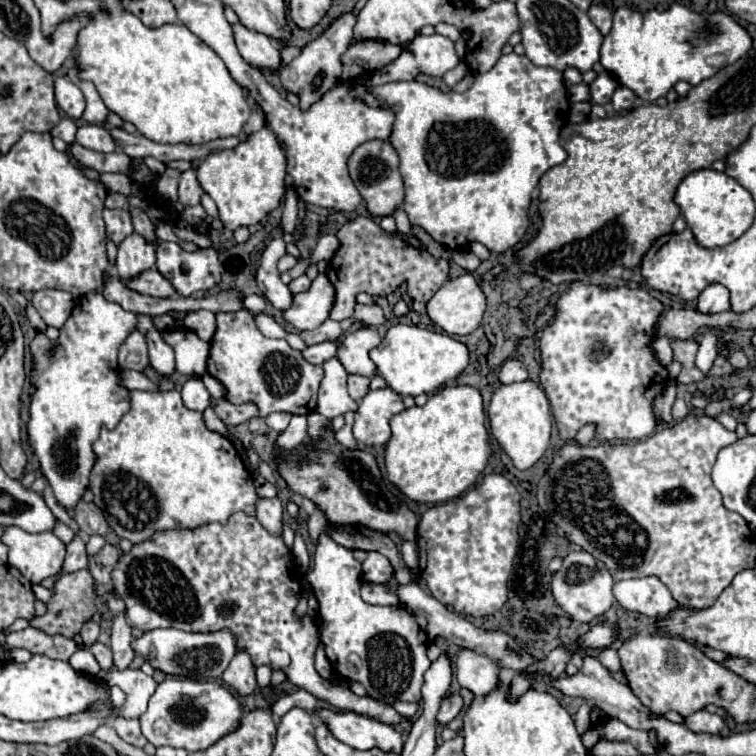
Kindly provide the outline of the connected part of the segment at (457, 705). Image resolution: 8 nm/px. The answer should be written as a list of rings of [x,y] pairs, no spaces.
[[[447,696],[445,700],[443,700],[443,704],[441,704],[441,708],[439,708],[439,714],[437,714],[437,722],[439,724],[447,724],[447,722],[451,722],[457,714],[459,714],[459,710],[461,710],[461,706],[463,706],[463,700],[461,700],[461,696]]]

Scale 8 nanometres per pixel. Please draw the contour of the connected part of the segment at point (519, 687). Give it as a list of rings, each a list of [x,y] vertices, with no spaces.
[[[515,674],[511,678],[511,700],[515,700],[517,696],[521,696],[531,686],[533,686],[533,680],[527,680],[523,674]]]

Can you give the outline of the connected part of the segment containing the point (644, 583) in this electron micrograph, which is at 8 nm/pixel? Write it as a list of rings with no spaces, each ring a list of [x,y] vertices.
[[[655,576],[615,582],[613,596],[625,610],[641,612],[651,618],[667,616],[673,608],[679,606],[667,586]]]

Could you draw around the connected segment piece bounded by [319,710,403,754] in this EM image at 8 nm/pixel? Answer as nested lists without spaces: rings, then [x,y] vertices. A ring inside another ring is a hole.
[[[321,710],[319,718],[329,726],[331,734],[357,750],[381,748],[383,752],[401,754],[403,738],[401,734],[387,724],[371,720],[367,716],[357,716],[355,712],[329,712]]]

